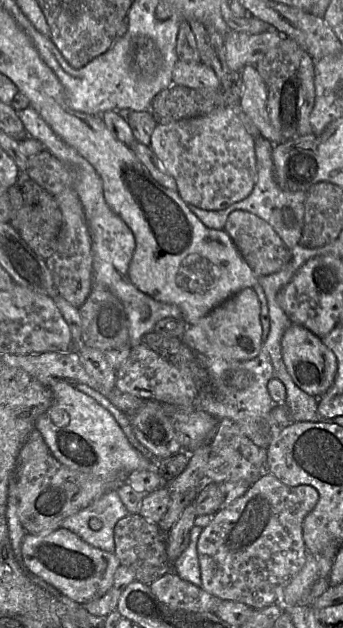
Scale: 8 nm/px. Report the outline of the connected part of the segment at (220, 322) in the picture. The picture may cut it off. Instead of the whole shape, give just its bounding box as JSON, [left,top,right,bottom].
[182,288,263,361]

